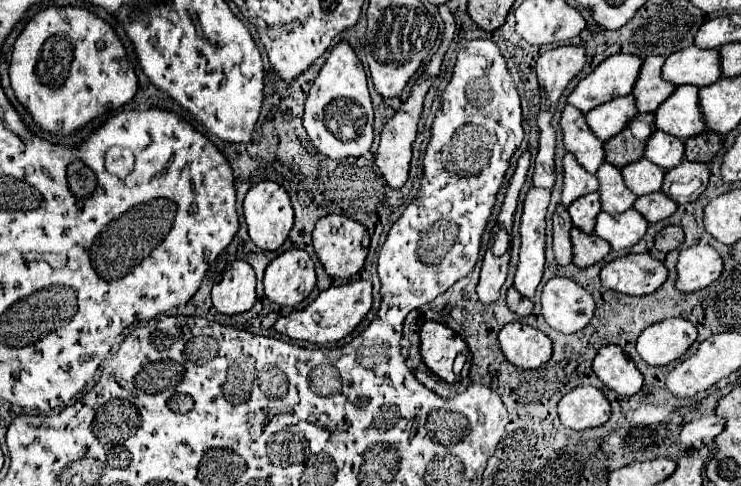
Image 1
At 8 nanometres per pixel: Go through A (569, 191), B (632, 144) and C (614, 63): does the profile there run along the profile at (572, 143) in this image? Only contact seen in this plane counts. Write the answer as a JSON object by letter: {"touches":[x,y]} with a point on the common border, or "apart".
{"A":{"touches":[578,163]},"B":{"touches":[604,151]},"C":{"touches":[576,108]}}

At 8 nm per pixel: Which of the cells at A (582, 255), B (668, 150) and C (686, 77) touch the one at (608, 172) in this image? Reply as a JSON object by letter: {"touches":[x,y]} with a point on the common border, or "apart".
{"A":"apart","B":"apart","C":"apart"}

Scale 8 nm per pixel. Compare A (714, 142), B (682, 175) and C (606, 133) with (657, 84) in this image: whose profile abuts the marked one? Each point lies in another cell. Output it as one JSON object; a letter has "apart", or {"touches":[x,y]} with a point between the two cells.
{"A":"apart","B":"apart","C":{"touches":[634,103]}}

